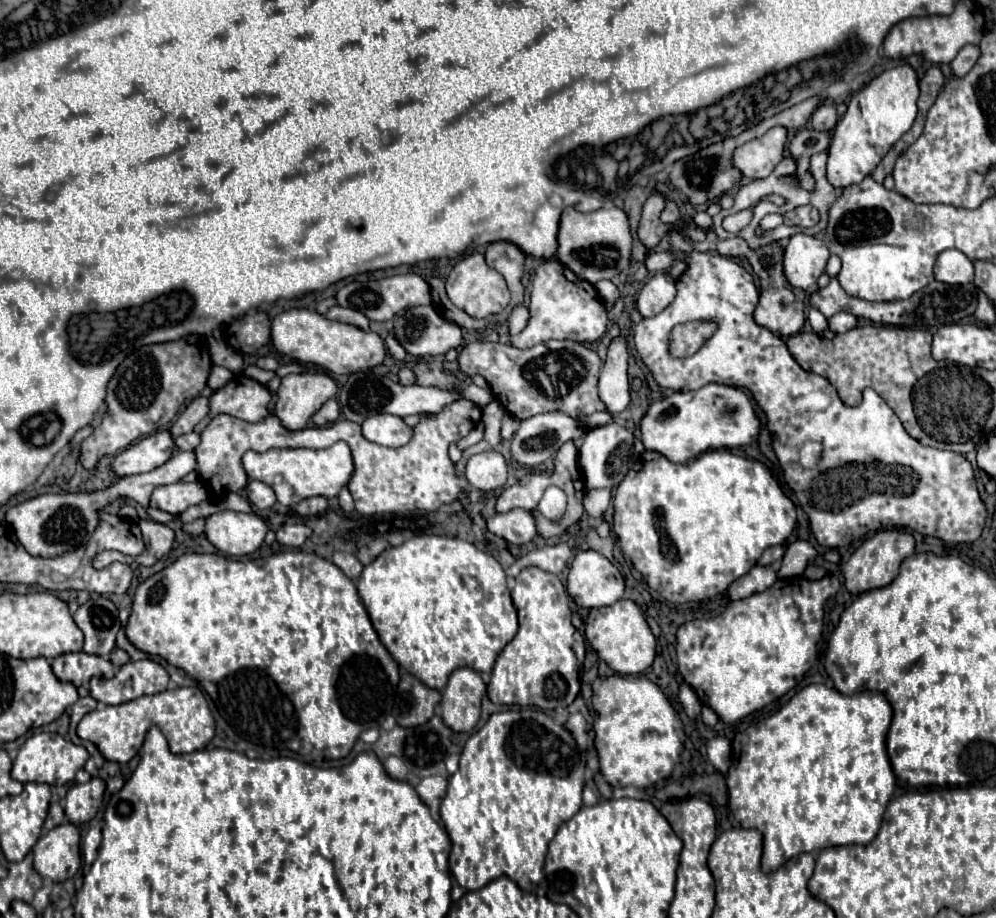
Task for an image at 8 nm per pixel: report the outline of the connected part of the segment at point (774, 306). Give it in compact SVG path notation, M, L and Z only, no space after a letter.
M706 229L708 243L712 245L714 251L718 251L724 257L746 257L754 269L754 273L760 279L760 303L756 307L754 319L758 325L770 329L774 335L780 337L790 337L801 331L806 322L804 309L798 309L796 293L792 291L792 285L788 283L784 269L782 269L782 257L784 257L784 247L778 241L772 241L768 245L762 245L758 249L750 249L744 239L718 239L712 229Z

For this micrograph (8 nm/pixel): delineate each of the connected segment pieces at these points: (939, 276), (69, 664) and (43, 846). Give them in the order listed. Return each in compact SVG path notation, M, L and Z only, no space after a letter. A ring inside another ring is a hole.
M946 249L942 251L942 255L938 255L934 273L936 273L936 281L940 283L966 285L974 279L974 265L962 251Z
M84 651L56 657L52 661L52 671L60 681L72 683L76 687L90 681L92 677L102 677L102 679L114 677L114 667L110 659L100 657L100 655L88 655Z
M62 823L48 831L32 849L34 869L54 883L72 879L80 869L80 833L76 825Z

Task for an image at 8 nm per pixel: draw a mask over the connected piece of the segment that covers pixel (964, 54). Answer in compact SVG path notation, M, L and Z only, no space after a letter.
M966 45L966 47L962 47L962 49L958 51L958 55L954 57L954 61L950 63L954 75L956 75L956 77L966 75L966 73L974 67L974 63L976 63L978 57L980 57L980 47L978 47L978 45Z

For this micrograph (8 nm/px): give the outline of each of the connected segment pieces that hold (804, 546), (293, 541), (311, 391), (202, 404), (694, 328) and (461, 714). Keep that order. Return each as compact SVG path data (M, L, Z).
M796 541L796 543L788 545L782 567L778 571L778 577L802 575L808 561L812 561L814 557L816 557L816 549L808 541Z
M284 523L276 531L276 541L284 547L300 547L308 537L312 535L312 529L304 523Z
M292 373L282 379L274 415L288 431L300 431L310 417L336 395L338 387L326 373Z
M196 397L176 419L176 423L170 427L172 437L180 437L184 433L190 433L198 421L202 421L208 415L208 399Z
M692 321L684 325L676 325L672 331L672 345L670 353L674 357L688 357L694 355L702 343L714 333L714 323L704 323L704 321Z
M462 667L454 671L440 701L444 723L454 731L470 731L480 719L480 701L484 691L486 685L474 669Z

